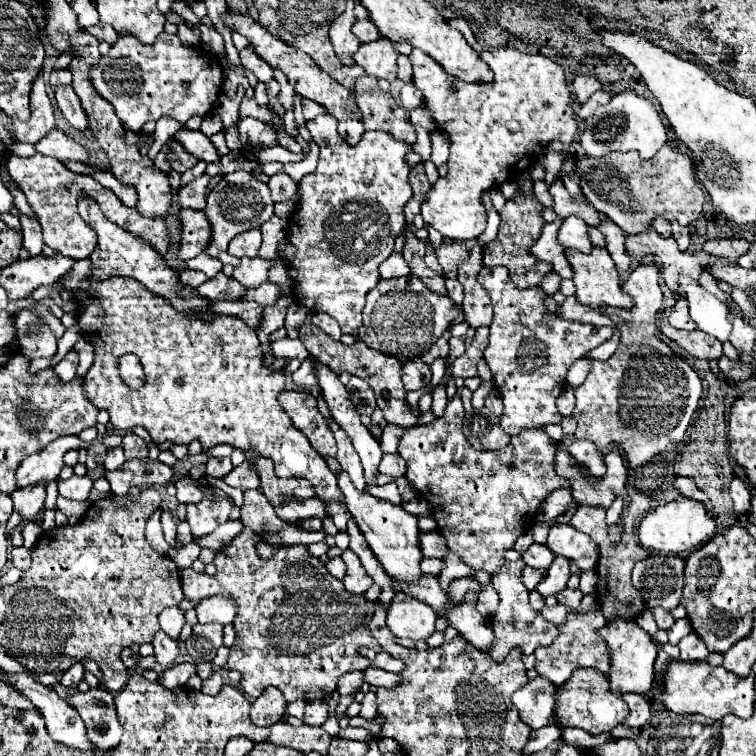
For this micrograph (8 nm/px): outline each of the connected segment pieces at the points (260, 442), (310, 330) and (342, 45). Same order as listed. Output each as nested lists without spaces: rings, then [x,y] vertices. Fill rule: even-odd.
[[[81,259],[81,261],[75,261],[73,271],[71,271],[69,275],[65,275],[65,277],[61,279],[61,283],[63,283],[63,287],[65,287],[67,291],[73,293],[73,297],[75,297],[79,309],[81,309],[79,327],[81,327],[83,335],[87,335],[87,339],[89,339],[89,341],[93,343],[93,347],[95,347],[95,363],[91,365],[91,369],[87,371],[87,377],[85,377],[85,379],[87,379],[87,381],[85,381],[85,389],[87,389],[89,401],[91,401],[97,409],[105,409],[105,411],[109,413],[111,423],[113,423],[115,429],[129,431],[131,427],[141,425],[141,427],[145,427],[145,429],[151,433],[151,439],[153,439],[155,443],[173,441],[173,443],[185,443],[185,445],[189,445],[193,439],[199,439],[201,445],[203,445],[203,449],[209,449],[209,447],[219,445],[219,443],[227,443],[227,445],[233,445],[233,447],[239,447],[239,449],[245,449],[245,451],[251,449],[251,451],[255,451],[255,453],[259,453],[259,455],[263,455],[263,457],[271,457],[271,459],[273,459],[273,463],[275,463],[275,475],[277,475],[277,477],[283,477],[283,479],[307,479],[307,481],[313,485],[315,495],[317,495],[319,499],[345,503],[345,497],[343,497],[343,493],[341,493],[341,489],[339,489],[339,485],[337,485],[337,477],[331,473],[331,469],[327,467],[325,459],[323,459],[321,455],[317,455],[317,451],[313,451],[309,439],[293,425],[291,417],[289,417],[289,415],[285,413],[285,409],[281,409],[281,405],[277,403],[277,395],[285,389],[285,375],[279,373],[279,371],[271,373],[271,371],[267,371],[267,369],[263,367],[263,353],[261,353],[261,345],[259,345],[259,339],[257,339],[255,329],[251,329],[243,319],[233,317],[233,315],[219,315],[219,313],[217,313],[217,315],[213,315],[213,317],[207,321],[207,319],[203,319],[203,317],[197,315],[197,313],[191,313],[191,315],[181,313],[181,311],[177,311],[167,299],[155,297],[149,289],[141,287],[139,281],[129,279],[129,277],[117,277],[117,279],[109,279],[109,281],[105,281],[105,283],[89,283],[87,277],[89,277],[89,259]],[[123,353],[135,353],[135,355],[139,357],[139,361],[141,361],[141,365],[143,365],[143,369],[145,369],[145,377],[147,377],[145,387],[131,391],[131,389],[121,381],[119,369],[117,369],[117,357],[123,355]]]
[[[313,323],[301,325],[299,339],[305,343],[307,351],[317,361],[329,365],[337,375],[341,375],[343,371],[347,371],[351,375],[359,375],[361,379],[365,379],[373,387],[373,391],[377,395],[377,403],[379,403],[379,409],[385,415],[385,421],[395,423],[395,425],[399,425],[403,429],[419,425],[419,413],[415,413],[415,407],[411,407],[407,403],[407,391],[403,387],[403,381],[401,381],[401,367],[403,365],[395,357],[383,355],[381,351],[375,351],[375,349],[367,347],[363,341],[355,341],[353,345],[345,345],[341,341],[335,341],[331,335],[327,335],[319,327],[315,327]]]
[[[347,1],[347,9],[343,15],[339,15],[329,29],[329,39],[335,47],[335,55],[343,65],[353,65],[353,55],[359,49],[359,39],[353,35],[351,27],[355,23],[353,15],[353,1]]]

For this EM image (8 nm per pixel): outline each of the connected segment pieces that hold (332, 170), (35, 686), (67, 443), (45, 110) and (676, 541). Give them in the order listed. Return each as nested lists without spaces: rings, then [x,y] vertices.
[[[319,115],[307,121],[307,129],[321,147],[321,157],[317,169],[299,181],[299,205],[289,217],[287,231],[287,239],[297,247],[297,253],[287,265],[287,273],[293,279],[293,293],[301,305],[309,311],[323,311],[337,319],[345,335],[357,335],[365,297],[379,283],[379,263],[393,253],[393,243],[405,229],[403,207],[411,199],[411,167],[405,161],[405,155],[413,153],[413,145],[399,141],[385,131],[365,131],[357,145],[349,145],[341,139],[333,115]]]
[[[1,673],[1,679],[11,681],[13,687],[25,691],[25,697],[35,703],[41,711],[49,735],[65,745],[75,745],[81,751],[95,751],[93,743],[87,739],[87,729],[79,713],[63,701],[51,687],[37,683],[29,675],[7,675]]]
[[[75,435],[61,437],[49,443],[45,451],[39,451],[37,455],[31,455],[29,459],[25,459],[25,463],[21,463],[21,467],[17,469],[17,485],[27,487],[27,485],[39,485],[57,479],[59,471],[65,465],[63,455],[69,449],[79,449],[80,445],[81,439]]]
[[[39,75],[31,89],[31,117],[27,121],[13,123],[13,133],[21,143],[37,145],[55,127],[55,115],[51,99],[47,97],[43,77]]]
[[[679,497],[667,505],[659,505],[657,509],[649,511],[637,529],[637,537],[645,549],[653,549],[661,555],[685,555],[693,549],[699,549],[715,533],[715,527],[717,525],[707,513],[705,505],[695,499]]]

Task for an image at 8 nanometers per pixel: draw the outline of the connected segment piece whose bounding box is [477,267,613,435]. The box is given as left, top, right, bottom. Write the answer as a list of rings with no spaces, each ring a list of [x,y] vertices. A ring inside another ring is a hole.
[[[483,267],[477,275],[477,281],[487,289],[489,297],[491,297],[491,305],[493,305],[493,323],[489,325],[489,345],[483,353],[491,373],[493,373],[493,381],[495,387],[503,399],[503,415],[501,415],[501,427],[509,433],[509,435],[517,435],[521,429],[525,427],[545,427],[549,423],[561,423],[561,413],[557,411],[557,393],[561,393],[565,389],[565,373],[567,369],[581,359],[585,353],[589,353],[591,349],[595,349],[597,345],[605,343],[613,329],[611,327],[595,327],[595,325],[583,325],[583,323],[571,323],[571,321],[563,321],[561,317],[555,317],[553,313],[547,311],[547,307],[543,305],[543,297],[539,287],[531,287],[531,289],[519,289],[515,287],[515,283],[511,283],[509,273],[505,267]],[[539,331],[549,331],[549,337],[543,339],[539,337]]]

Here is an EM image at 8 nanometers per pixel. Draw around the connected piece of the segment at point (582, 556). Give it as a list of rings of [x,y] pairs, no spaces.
[[[555,523],[551,527],[547,547],[555,555],[563,555],[563,557],[575,561],[575,565],[583,571],[595,569],[595,565],[599,561],[599,545],[587,533],[577,531],[569,523]]]

